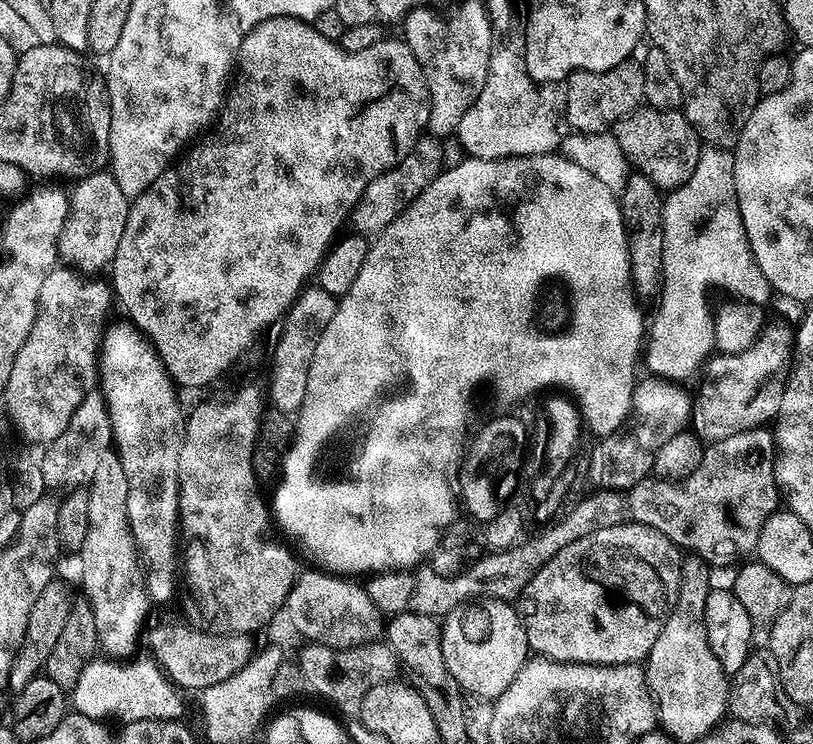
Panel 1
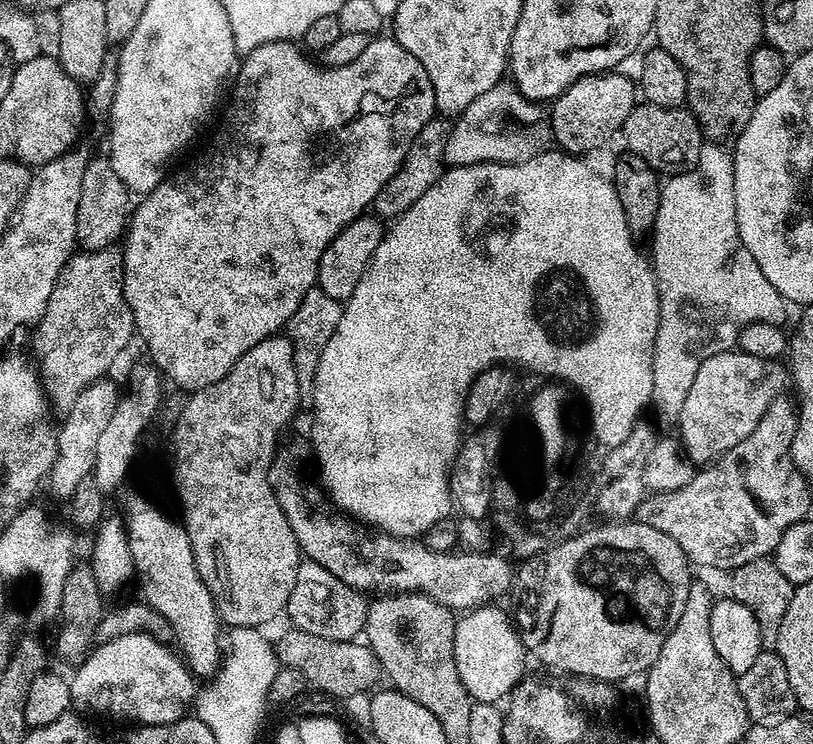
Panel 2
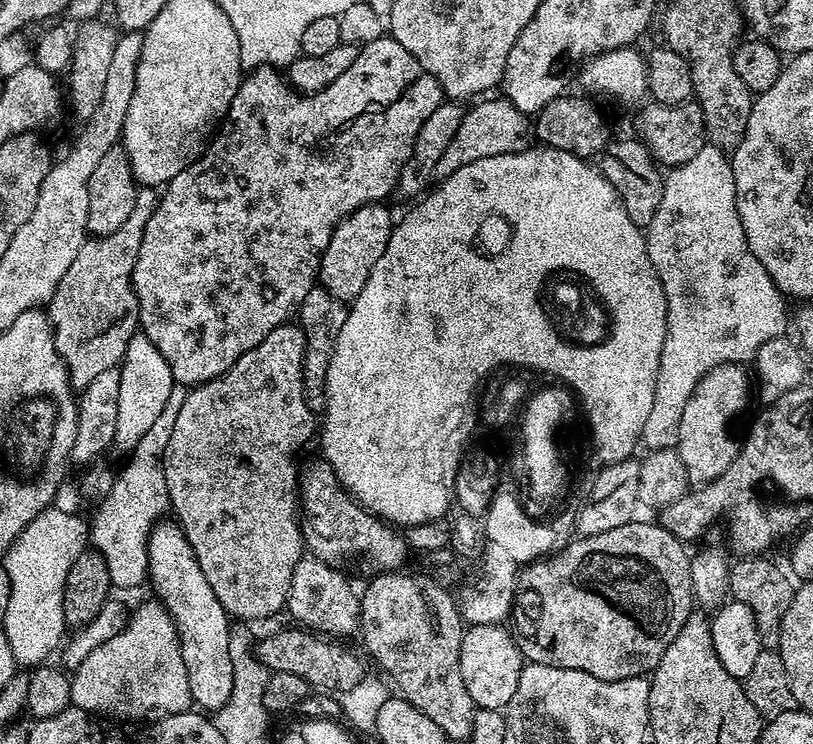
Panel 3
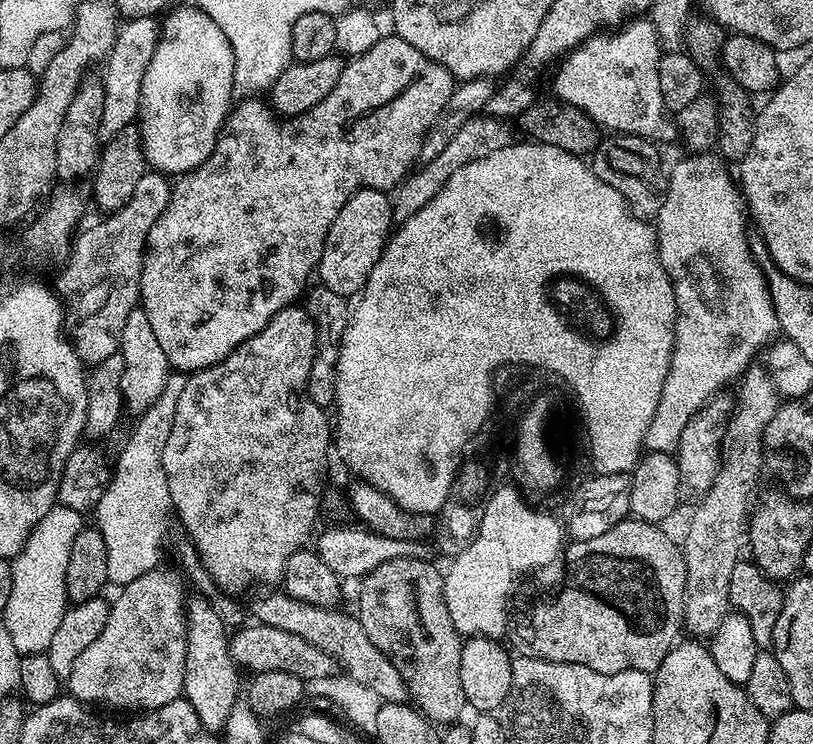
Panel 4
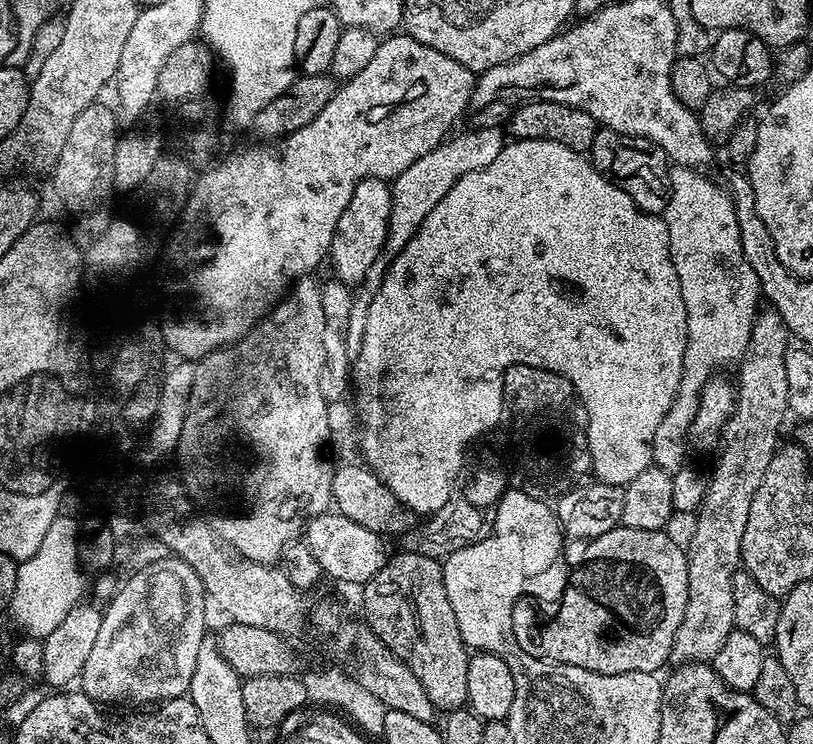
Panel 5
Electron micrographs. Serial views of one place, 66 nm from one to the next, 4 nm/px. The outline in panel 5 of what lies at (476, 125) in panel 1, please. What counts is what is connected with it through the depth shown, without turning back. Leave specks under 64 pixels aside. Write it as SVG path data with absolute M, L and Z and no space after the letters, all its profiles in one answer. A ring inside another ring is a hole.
M469 127L467 131L449 135L443 144L430 150L430 154L422 154L414 166L406 166L406 170L402 170L402 174L391 181L392 205L383 250L385 257L396 256L404 249L406 242L410 242L412 235L420 228L420 223L434 210L434 206L438 206L438 202L442 202L442 198L446 198L450 186L454 186L462 174L470 170L482 170L490 166L498 154L502 154L506 137L501 129Z

